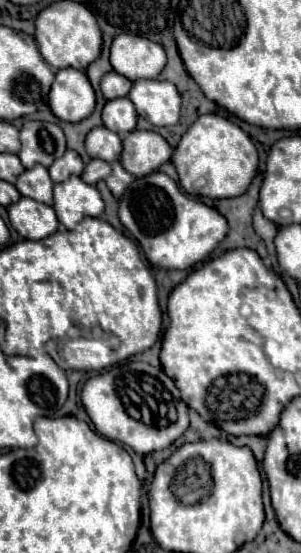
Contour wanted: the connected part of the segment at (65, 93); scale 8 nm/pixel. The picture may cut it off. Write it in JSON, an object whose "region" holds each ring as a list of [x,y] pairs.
{"region":[[[76,69],[56,71],[48,105],[60,121],[80,123],[82,119],[86,119],[96,105],[94,89],[86,73]]]}

